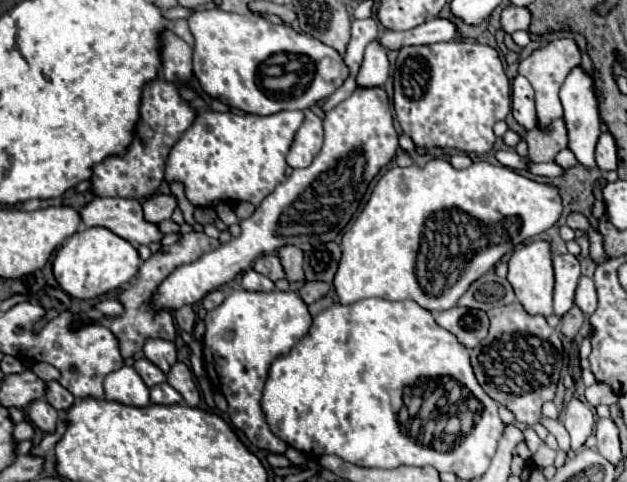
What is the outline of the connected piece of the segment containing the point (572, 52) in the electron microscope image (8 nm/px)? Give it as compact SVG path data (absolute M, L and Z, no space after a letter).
M556 39L550 45L534 51L530 57L520 61L518 73L524 75L530 85L536 91L536 113L538 113L538 123L546 127L552 119L562 117L562 103L558 97L558 91L566 79L566 75L580 63L580 51L572 39Z

